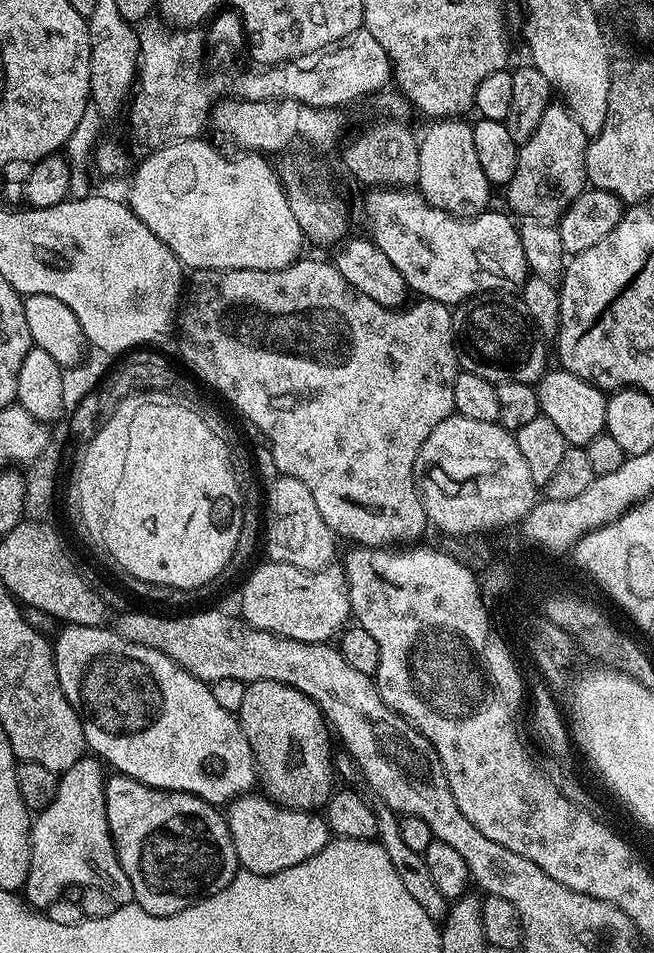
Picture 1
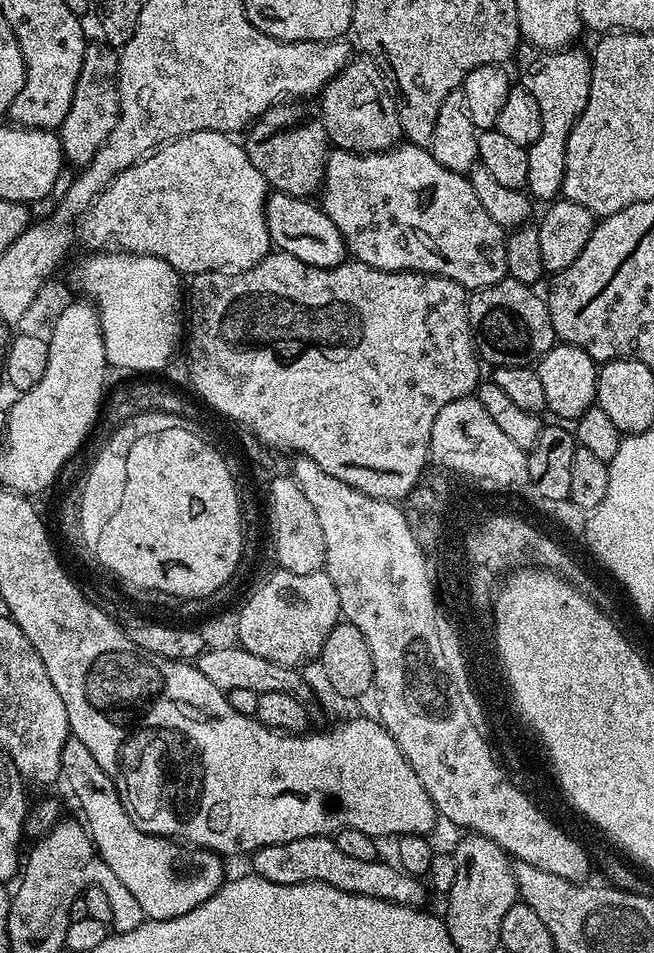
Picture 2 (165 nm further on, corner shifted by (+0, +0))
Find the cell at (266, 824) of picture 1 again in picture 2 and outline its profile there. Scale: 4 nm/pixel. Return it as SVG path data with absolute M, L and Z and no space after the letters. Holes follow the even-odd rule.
M311 836L298 838L289 844L275 844L259 848L251 853L251 871L275 884L305 884L308 880L321 880L324 884L350 894L362 894L370 898L388 900L392 904L401 904L407 908L420 908L424 900L424 888L419 879L408 872L400 871L395 863L383 864L380 858L370 862L361 862L358 858L349 858L338 850L331 836Z

